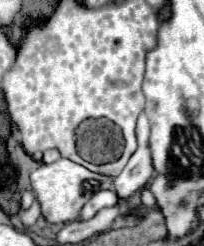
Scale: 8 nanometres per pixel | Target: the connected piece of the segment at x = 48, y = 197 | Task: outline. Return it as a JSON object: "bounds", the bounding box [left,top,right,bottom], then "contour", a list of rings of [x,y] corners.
{"bounds":[31,158,113,224],"contour":[[[59,158],[53,164],[41,164],[33,174],[31,174],[31,186],[37,194],[37,200],[41,204],[41,212],[47,222],[59,224],[59,222],[71,222],[79,218],[79,212],[83,204],[101,188],[111,188],[113,178],[111,176],[101,176],[95,174],[81,164],[75,164],[67,158]]]}

